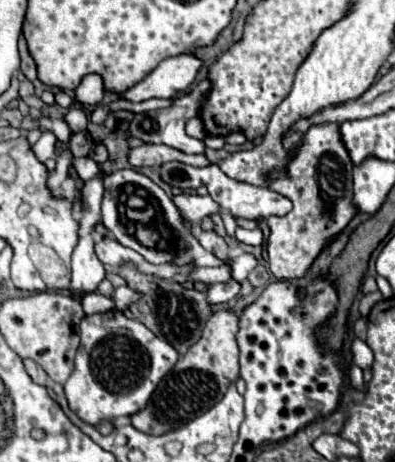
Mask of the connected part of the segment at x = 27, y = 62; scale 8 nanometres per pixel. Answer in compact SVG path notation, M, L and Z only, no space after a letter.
M23 35L19 37L19 53L21 53L21 71L33 81L33 79L37 77L37 67L35 67L33 57L31 57L29 51L27 51L27 43L25 43Z

